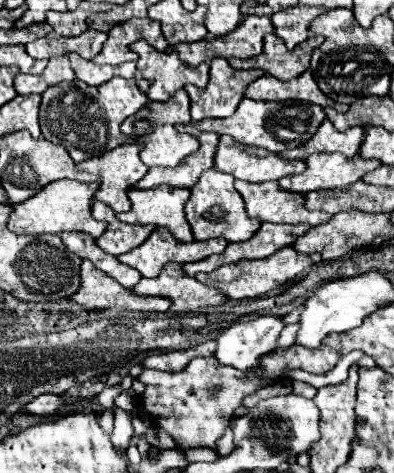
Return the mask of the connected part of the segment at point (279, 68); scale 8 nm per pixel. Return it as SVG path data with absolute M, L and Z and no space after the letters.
M277 34L265 36L265 46L261 56L255 58L231 58L229 64L237 70L249 70L249 68L261 68L263 72L279 78L279 80L289 80L297 78L309 68L311 52L303 50L287 50L285 42Z

